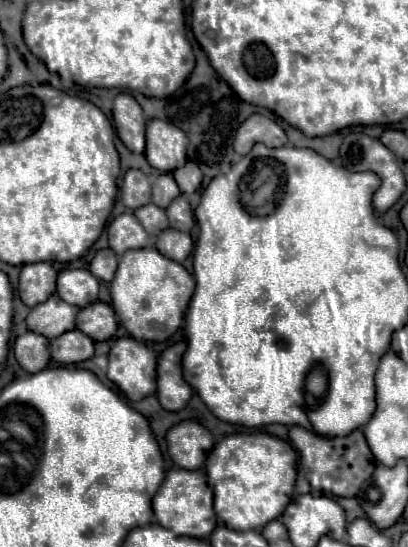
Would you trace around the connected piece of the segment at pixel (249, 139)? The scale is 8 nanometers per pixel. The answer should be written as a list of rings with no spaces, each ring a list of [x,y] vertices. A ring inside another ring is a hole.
[[[255,113],[237,129],[233,149],[239,155],[247,155],[253,143],[265,143],[267,147],[283,147],[287,143],[287,135],[273,119]]]

